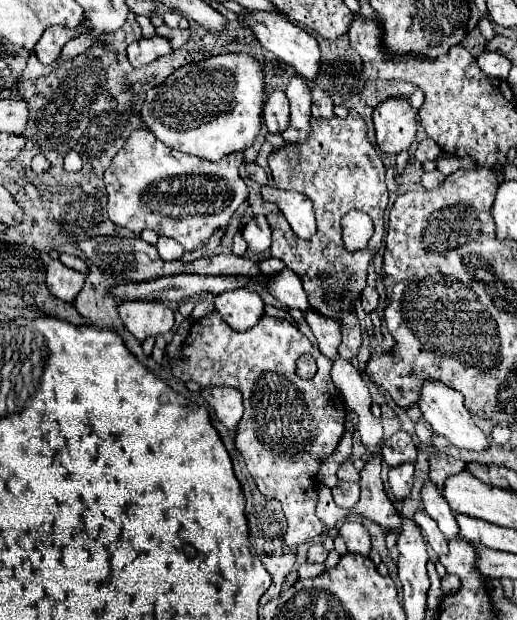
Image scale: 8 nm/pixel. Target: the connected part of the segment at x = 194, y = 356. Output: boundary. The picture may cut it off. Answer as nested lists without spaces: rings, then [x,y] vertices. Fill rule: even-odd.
[[[217,311],[205,315],[199,321],[193,321],[191,331],[183,343],[181,355],[171,357],[171,367],[175,373],[189,377],[189,373],[203,373],[203,383],[209,385],[227,385],[243,393],[243,407],[245,413],[237,423],[235,433],[235,449],[245,459],[249,475],[255,479],[259,491],[265,497],[277,499],[283,507],[287,519],[287,533],[283,537],[283,545],[287,549],[295,549],[315,535],[323,535],[327,531],[325,523],[315,515],[317,505],[317,469],[319,463],[335,453],[338,443],[345,432],[345,417],[347,410],[337,411],[335,399],[339,398],[339,391],[335,393],[335,385],[331,381],[331,359],[325,357],[311,341],[287,319],[277,317],[261,317],[253,329],[243,333],[233,331]],[[303,353],[311,353],[317,361],[317,375],[313,379],[301,379],[295,375],[295,361]]]

